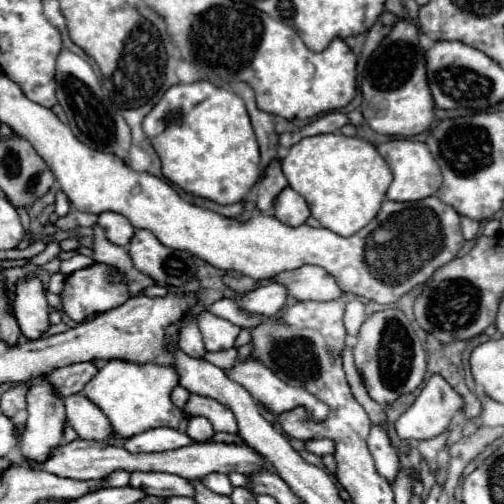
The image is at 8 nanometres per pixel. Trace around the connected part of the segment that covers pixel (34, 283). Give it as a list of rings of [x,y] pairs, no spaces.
[[[31,275],[15,283],[11,307],[27,339],[39,339],[49,329],[49,305],[39,277]]]

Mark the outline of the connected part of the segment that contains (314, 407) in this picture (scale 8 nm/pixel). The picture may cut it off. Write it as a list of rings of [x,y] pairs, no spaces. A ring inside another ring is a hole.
[[[253,355],[245,361],[237,359],[237,363],[231,369],[227,369],[225,373],[229,373],[229,377],[233,377],[233,381],[237,381],[241,387],[245,387],[257,403],[261,403],[275,415],[287,413],[287,411],[295,409],[295,403],[299,403],[307,409],[309,419],[313,419],[313,421],[325,421],[325,417],[329,417],[329,407],[323,401],[317,401],[317,397],[313,397],[305,387],[293,387],[293,385],[281,381],[267,365],[261,365],[261,361],[257,361]]]

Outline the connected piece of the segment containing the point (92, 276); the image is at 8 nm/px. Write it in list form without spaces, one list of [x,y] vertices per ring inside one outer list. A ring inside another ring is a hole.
[[[93,263],[91,267],[75,271],[67,277],[61,299],[65,313],[73,321],[81,323],[87,315],[115,309],[131,297],[125,283],[109,281],[109,269],[111,265]]]

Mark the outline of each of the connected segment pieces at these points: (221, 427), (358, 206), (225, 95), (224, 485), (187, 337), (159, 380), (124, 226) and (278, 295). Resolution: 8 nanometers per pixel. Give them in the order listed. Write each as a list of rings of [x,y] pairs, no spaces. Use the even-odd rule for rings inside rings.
[[[191,395],[185,407],[187,407],[187,415],[207,417],[215,431],[237,433],[237,419],[233,417],[233,411],[227,405],[221,405],[219,401],[213,401],[209,397]]]
[[[343,133],[301,139],[281,159],[281,169],[289,181],[289,187],[309,203],[311,215],[325,229],[341,237],[351,237],[375,219],[393,181],[393,173],[385,159],[377,153],[375,145]]]
[[[209,81],[173,85],[165,91],[161,101],[145,117],[143,129],[161,159],[163,175],[171,183],[181,187],[185,193],[191,193],[195,197],[203,197],[219,205],[233,205],[245,199],[245,195],[249,193],[249,189],[257,183],[261,175],[257,139],[253,137],[253,127],[251,127],[245,103],[231,89],[215,87]]]
[[[211,473],[209,477],[203,477],[201,481],[207,489],[211,489],[217,495],[231,495],[231,491],[233,491],[233,485],[229,483],[229,477],[223,475],[223,473]]]
[[[185,319],[181,323],[181,329],[179,329],[179,349],[183,353],[187,353],[189,357],[195,357],[195,359],[203,359],[205,357],[205,345],[203,345],[203,339],[201,339],[201,331],[197,329],[195,321],[191,319]]]
[[[113,359],[107,361],[107,365],[85,385],[85,395],[109,417],[115,437],[127,439],[143,433],[145,429],[179,425],[185,415],[171,403],[171,391],[177,385],[177,369],[173,369],[173,365],[137,365],[133,361]]]
[[[105,211],[105,213],[99,215],[97,223],[105,229],[107,239],[115,245],[121,245],[121,247],[125,247],[135,233],[135,227],[129,223],[127,217],[121,217],[121,213]]]
[[[271,281],[271,283],[261,285],[259,289],[255,289],[251,293],[245,293],[243,299],[239,301],[239,305],[245,311],[261,313],[265,317],[275,317],[281,311],[281,307],[285,305],[285,301],[287,301],[285,285]]]

